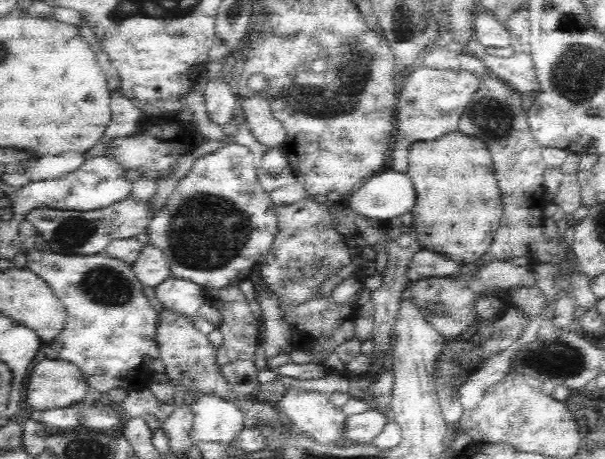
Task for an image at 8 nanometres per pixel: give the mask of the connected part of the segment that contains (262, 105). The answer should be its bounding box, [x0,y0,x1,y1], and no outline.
[239,94,286,148]

